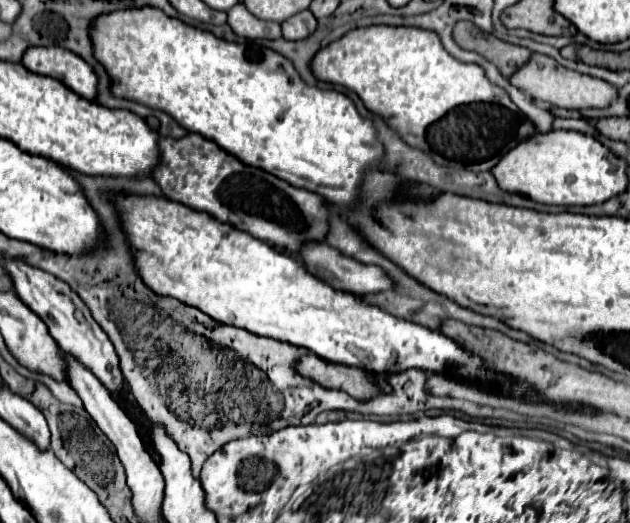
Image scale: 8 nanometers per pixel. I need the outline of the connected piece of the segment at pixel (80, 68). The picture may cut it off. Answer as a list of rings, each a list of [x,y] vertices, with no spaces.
[[[30,48],[24,66],[34,74],[60,80],[86,100],[94,102],[98,98],[98,74],[86,60],[66,48]]]

